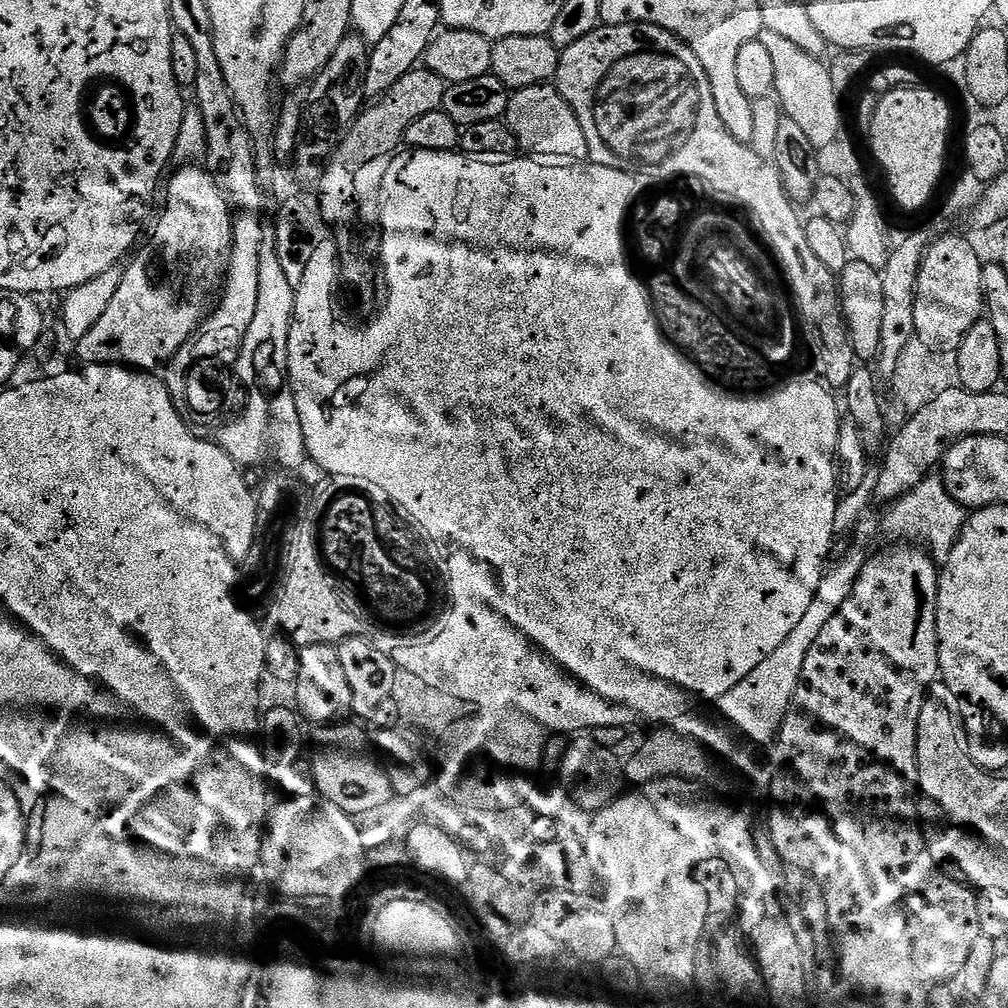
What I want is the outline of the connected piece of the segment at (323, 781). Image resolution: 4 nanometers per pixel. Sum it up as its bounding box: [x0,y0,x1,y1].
[310,722,394,818]

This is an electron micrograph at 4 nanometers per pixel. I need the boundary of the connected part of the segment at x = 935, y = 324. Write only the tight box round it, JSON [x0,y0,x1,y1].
[914,236,984,350]

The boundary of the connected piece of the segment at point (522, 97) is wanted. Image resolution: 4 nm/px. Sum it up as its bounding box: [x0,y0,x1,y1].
[506,83,585,162]

